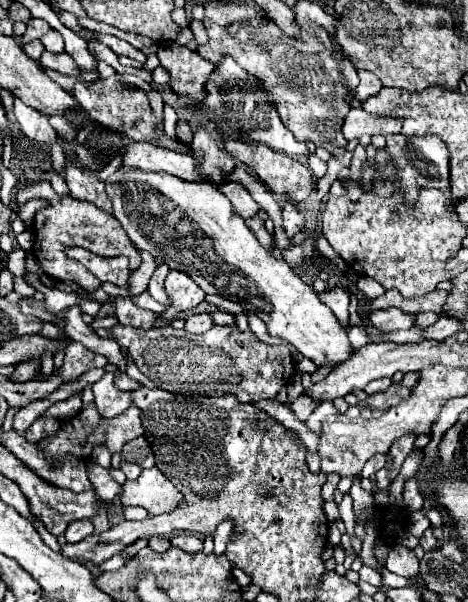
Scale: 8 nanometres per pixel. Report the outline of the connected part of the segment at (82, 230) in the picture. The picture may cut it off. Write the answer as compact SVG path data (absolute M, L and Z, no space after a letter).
M35 182L19 188L17 192L17 204L23 206L31 198L45 198L49 202L47 208L39 210L33 220L33 234L35 234L35 244L33 244L33 256L41 262L43 272L61 282L75 282L85 290L85 298L89 298L89 292L97 290L101 282L95 278L80 262L67 257L65 250L71 246L81 246L85 250L91 250L97 256L127 256L131 262L131 270L137 270L141 266L141 256L139 250L133 246L117 218L97 210L89 202L79 202L71 196L61 198L55 194L49 182Z

